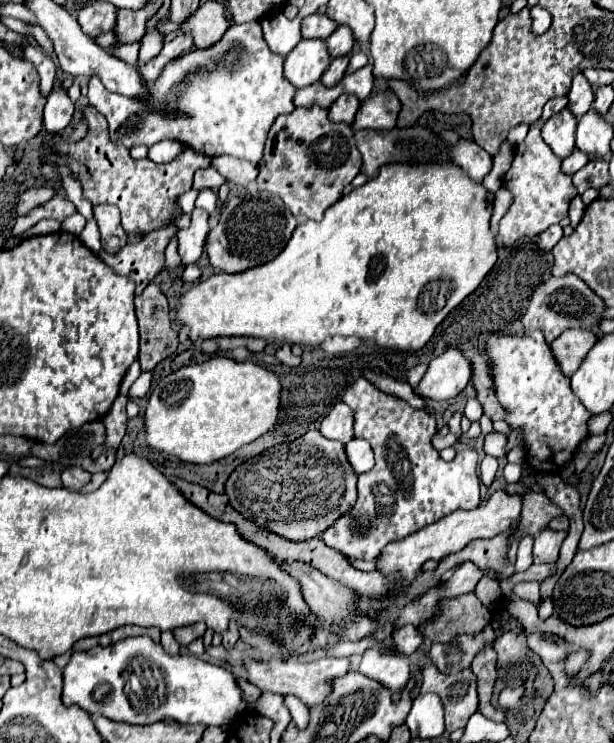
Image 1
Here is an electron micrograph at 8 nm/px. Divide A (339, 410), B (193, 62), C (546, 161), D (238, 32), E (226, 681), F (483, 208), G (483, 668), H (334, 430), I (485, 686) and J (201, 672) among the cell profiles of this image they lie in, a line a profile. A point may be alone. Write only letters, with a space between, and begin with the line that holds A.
A H
B D
C
E J
F
G I

